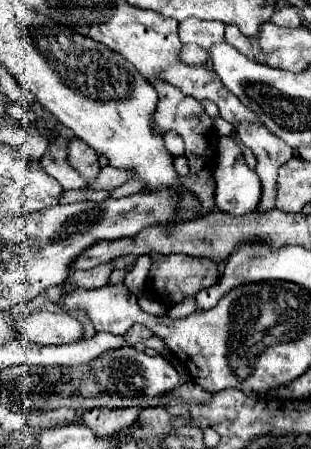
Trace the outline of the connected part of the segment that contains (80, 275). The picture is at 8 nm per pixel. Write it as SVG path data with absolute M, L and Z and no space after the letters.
M108 262L108 264L96 266L92 270L72 270L64 282L64 292L68 294L74 288L86 288L86 290L102 288L104 284L108 284L108 276L110 276L112 268L114 266Z

